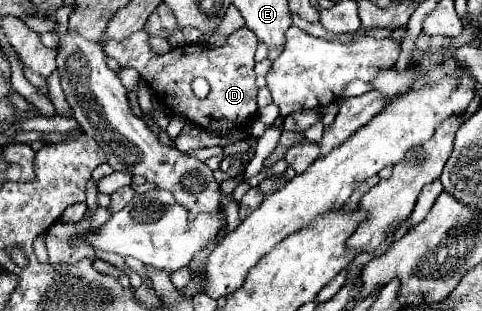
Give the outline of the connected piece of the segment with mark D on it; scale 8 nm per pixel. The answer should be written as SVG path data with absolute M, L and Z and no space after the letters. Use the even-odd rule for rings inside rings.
M242 27L234 31L226 45L222 47L210 47L208 43L190 43L182 47L174 47L172 51L160 55L154 53L148 43L148 33L144 29L136 31L128 39L114 41L108 39L104 43L104 53L112 59L116 59L122 67L136 69L146 83L152 87L152 91L166 103L166 107L172 111L172 115L186 117L206 131L218 131L226 133L234 127L246 125L252 121L252 115L256 115L256 93L258 87L254 83L254 53L256 53L256 35ZM210 51L220 51L214 59L210 59ZM196 77L202 77L210 83L210 93L206 99L196 99L192 93L192 81Z

